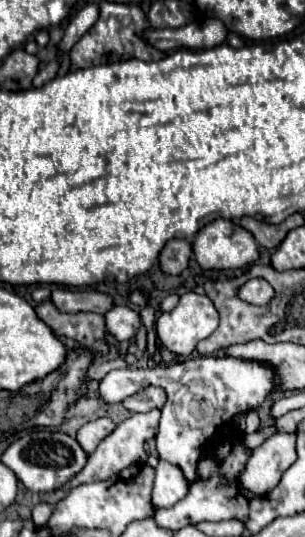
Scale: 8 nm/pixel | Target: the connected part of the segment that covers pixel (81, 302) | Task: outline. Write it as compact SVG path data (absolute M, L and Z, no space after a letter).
M57 288L57 290L53 290L51 300L61 312L105 314L115 306L115 302L109 294L97 292L97 290L63 290L63 288Z

